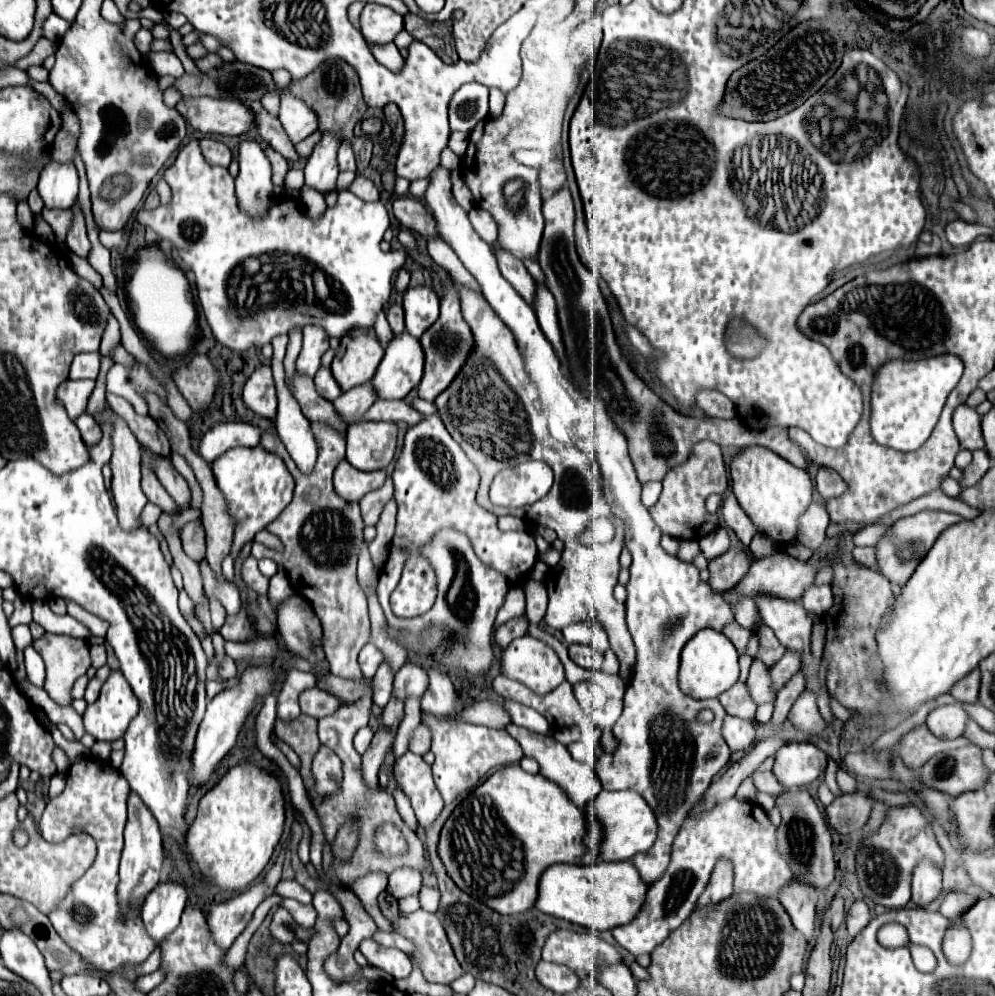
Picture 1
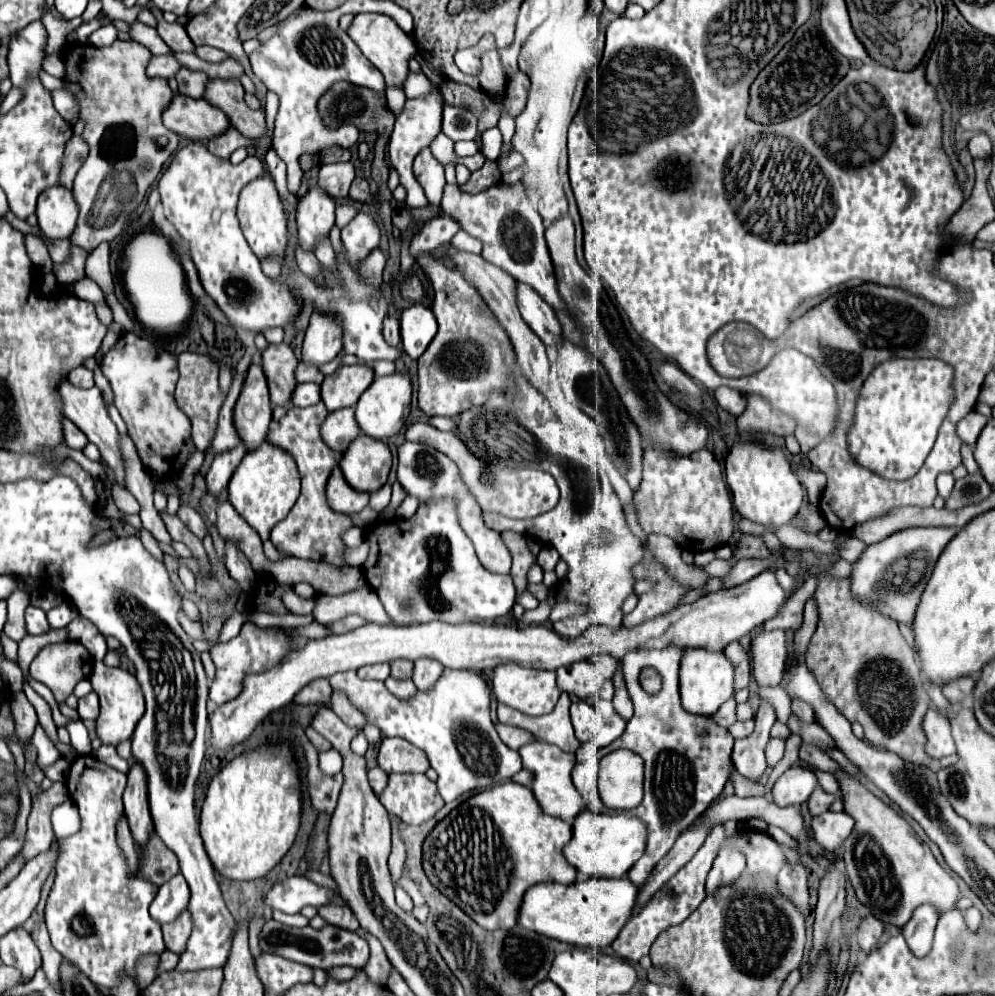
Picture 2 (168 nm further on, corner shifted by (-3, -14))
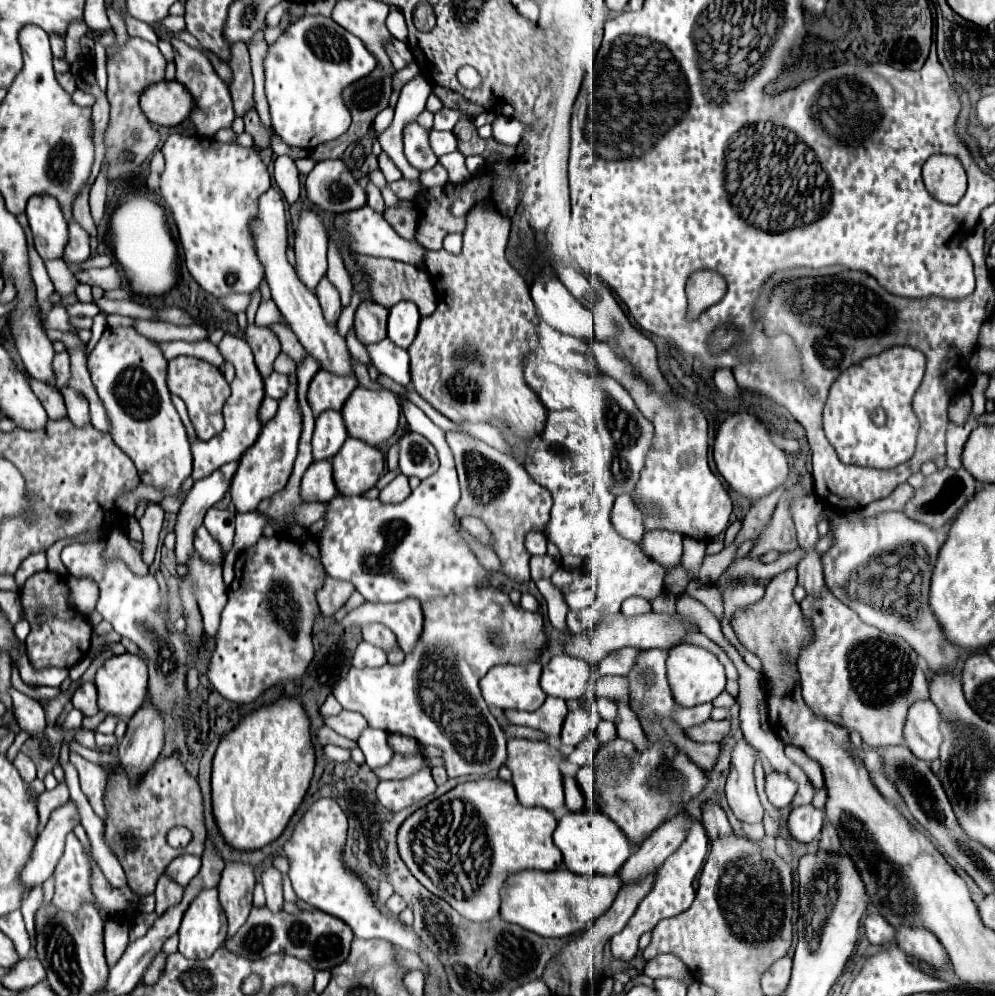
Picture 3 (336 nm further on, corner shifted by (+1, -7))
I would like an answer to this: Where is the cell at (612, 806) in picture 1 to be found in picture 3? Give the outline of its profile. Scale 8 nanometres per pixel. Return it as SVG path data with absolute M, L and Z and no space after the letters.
M567 812L553 832L553 842L563 854L563 866L575 874L615 876L631 856L631 846L621 828L603 812Z

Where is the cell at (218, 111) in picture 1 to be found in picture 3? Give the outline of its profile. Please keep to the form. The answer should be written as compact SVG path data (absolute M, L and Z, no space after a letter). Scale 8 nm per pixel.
M161 80L149 84L139 98L143 114L161 126L179 126L183 124L193 110L193 98L177 80Z

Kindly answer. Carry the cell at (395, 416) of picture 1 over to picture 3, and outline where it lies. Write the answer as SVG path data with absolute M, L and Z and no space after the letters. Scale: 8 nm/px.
M447 432L447 444L455 456L461 498L459 506L455 506L457 518L475 516L487 524L491 532L493 550L501 560L501 574L517 584L525 584L531 580L529 576L529 558L531 554L525 550L525 536L533 530L543 532L549 522L549 510L553 506L551 494L547 488L539 486L527 470L517 464L511 456L501 454L489 444L461 432Z

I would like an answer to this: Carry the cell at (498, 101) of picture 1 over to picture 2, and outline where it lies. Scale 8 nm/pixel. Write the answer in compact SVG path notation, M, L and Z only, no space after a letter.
M497 127L483 131L483 135L481 135L481 153L487 159L497 161L497 157L501 155L501 147L503 147L503 135Z

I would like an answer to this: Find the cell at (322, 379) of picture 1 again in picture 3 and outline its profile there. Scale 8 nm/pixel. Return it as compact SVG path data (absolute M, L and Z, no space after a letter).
M271 372L271 376L267 376L265 382L265 394L279 400L281 396L285 396L287 388L289 388L289 380L285 374L277 374L277 372Z

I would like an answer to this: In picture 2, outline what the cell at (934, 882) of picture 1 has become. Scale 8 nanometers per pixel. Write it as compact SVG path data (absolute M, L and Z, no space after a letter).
M925 903L913 911L909 923L901 929L905 941L915 957L923 957L929 953L937 919L939 919L939 911L935 911L935 907Z

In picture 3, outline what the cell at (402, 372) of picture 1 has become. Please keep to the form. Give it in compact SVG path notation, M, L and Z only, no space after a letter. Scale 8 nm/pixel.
M357 386L353 390L353 394L349 396L349 400L345 402L345 406L341 410L347 434L351 438L363 440L371 446L381 446L385 440L389 440L395 434L395 430L399 426L399 414L401 414L401 406L399 406L399 402L391 390L371 392L363 386Z

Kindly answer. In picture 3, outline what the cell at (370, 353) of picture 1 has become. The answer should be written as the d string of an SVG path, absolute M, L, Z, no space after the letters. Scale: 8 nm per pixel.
M319 370L309 384L307 402L311 404L313 416L317 418L325 410L341 410L351 392L359 386L355 376L335 376Z

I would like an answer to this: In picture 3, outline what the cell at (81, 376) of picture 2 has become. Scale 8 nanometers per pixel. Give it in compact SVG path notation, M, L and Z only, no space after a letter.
M57 352L53 368L55 368L55 386L61 390L69 382L69 354L67 352Z

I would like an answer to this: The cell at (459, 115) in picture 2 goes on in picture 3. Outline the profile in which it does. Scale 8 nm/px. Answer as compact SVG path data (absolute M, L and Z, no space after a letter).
M441 108L439 112L435 112L435 122L433 122L433 130L453 130L455 122L459 122L461 114L457 110L451 108Z

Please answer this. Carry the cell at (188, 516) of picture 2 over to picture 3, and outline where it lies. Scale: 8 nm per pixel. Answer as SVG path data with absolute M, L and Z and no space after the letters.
M199 528L195 532L195 550L203 560L207 560L211 564L223 564L223 560L225 560L221 544L215 538L211 538L211 534L205 528Z

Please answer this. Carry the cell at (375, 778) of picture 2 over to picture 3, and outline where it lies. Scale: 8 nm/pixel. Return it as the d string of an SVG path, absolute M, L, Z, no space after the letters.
M393 756L391 764L373 770L381 780L395 780L395 778L407 778L423 768L429 768L429 758L425 756Z

